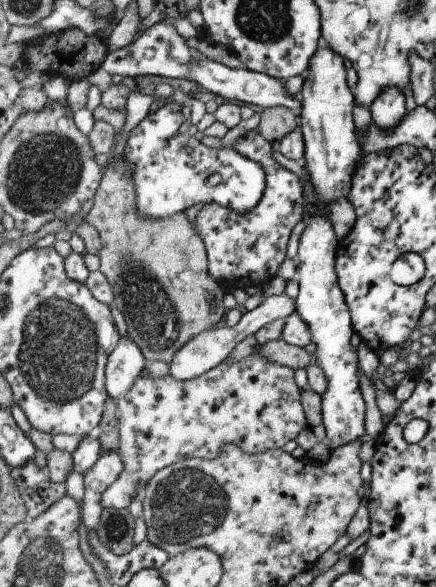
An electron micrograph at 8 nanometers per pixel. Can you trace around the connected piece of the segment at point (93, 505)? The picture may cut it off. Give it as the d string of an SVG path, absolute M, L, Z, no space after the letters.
M119 451L102 453L96 465L84 474L83 523L88 533L96 533L100 520L100 497L123 472L123 457Z

